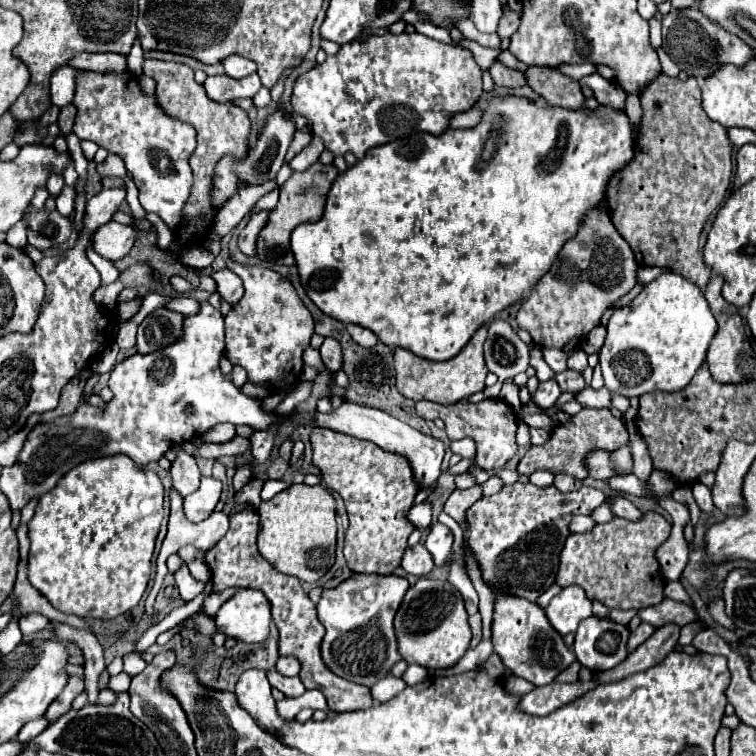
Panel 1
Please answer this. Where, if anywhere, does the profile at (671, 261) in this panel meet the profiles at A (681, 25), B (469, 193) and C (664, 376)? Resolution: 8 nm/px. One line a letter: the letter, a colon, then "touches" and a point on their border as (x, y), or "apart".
A: touches (694, 78)
B: touches (619, 170)
C: touches (688, 280)

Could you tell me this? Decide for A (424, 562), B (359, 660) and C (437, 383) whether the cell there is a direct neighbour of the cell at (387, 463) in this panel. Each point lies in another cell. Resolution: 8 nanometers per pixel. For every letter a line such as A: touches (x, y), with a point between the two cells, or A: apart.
A: touches (402, 555)
B: touches (373, 573)
C: apart

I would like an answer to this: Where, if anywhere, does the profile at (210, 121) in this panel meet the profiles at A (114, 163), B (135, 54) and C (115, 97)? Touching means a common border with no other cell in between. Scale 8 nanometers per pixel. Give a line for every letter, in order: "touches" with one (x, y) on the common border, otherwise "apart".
A: apart
B: touches (141, 66)
C: touches (189, 157)

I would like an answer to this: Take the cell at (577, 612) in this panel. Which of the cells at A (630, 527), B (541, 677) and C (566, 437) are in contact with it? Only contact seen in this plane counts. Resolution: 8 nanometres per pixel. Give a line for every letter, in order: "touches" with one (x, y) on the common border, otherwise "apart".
A: touches (579, 586)
B: touches (553, 626)
C: apart

